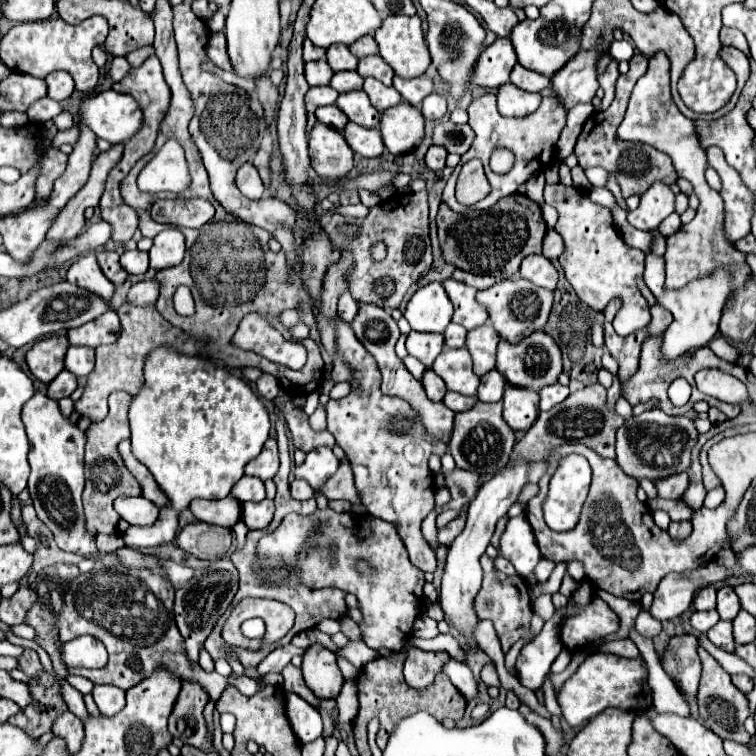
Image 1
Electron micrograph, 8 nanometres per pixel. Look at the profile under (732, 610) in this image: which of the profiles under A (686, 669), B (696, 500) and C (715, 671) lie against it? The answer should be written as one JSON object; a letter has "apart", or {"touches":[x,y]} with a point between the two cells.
{"A":"apart","B":"apart","C":"apart"}

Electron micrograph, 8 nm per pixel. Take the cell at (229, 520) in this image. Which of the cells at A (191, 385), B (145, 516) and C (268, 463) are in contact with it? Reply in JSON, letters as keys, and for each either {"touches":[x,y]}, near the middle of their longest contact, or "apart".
{"A":{"touches":[208,499]},"B":"apart","C":"apart"}

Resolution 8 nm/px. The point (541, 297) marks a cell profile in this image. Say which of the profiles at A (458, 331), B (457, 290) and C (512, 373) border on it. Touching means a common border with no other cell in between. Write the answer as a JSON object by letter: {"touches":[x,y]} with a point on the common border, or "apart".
{"A":"apart","B":{"touches":[482,305]},"C":{"touches":[523,339]}}

